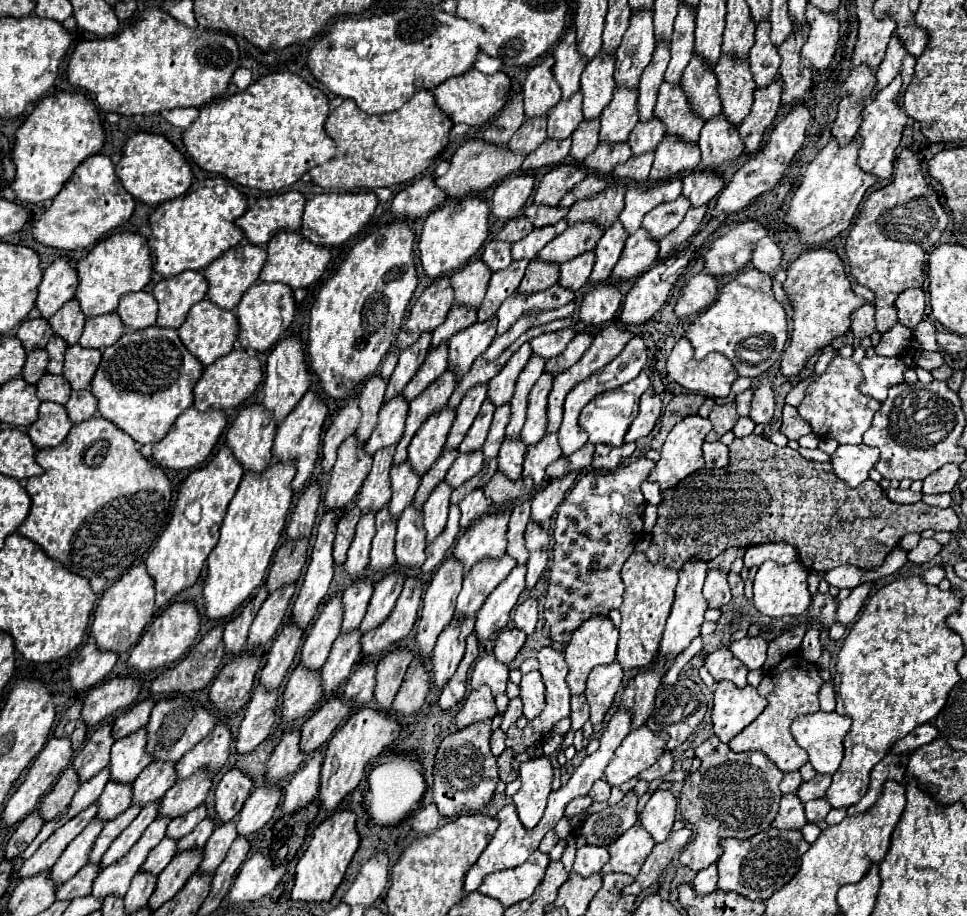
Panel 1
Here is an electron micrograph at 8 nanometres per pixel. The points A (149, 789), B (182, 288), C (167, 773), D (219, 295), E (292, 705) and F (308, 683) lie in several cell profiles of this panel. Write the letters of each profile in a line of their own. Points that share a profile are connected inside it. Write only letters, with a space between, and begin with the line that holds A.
A C
B
D
E F

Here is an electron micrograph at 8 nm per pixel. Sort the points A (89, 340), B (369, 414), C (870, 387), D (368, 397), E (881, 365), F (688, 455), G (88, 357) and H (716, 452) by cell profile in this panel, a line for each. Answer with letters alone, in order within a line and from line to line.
A
B D
C E
F
G
H

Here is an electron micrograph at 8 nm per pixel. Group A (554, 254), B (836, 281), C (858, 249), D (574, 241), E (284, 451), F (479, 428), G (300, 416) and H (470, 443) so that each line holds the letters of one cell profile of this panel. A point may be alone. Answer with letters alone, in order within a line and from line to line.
A D
B
C
E G
F H

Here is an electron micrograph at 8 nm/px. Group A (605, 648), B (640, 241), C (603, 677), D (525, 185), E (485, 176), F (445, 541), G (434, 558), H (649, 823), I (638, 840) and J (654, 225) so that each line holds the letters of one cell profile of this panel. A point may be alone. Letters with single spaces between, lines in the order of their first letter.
A
B
C
D
E
F G
H
I
J

